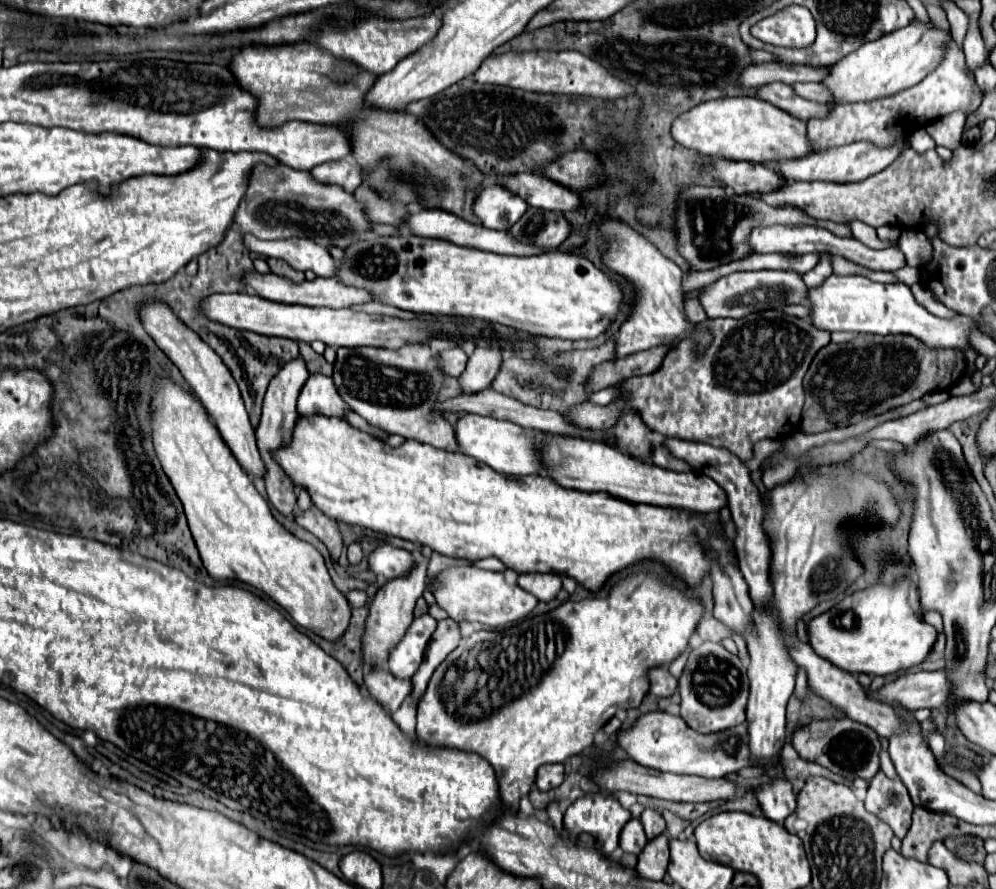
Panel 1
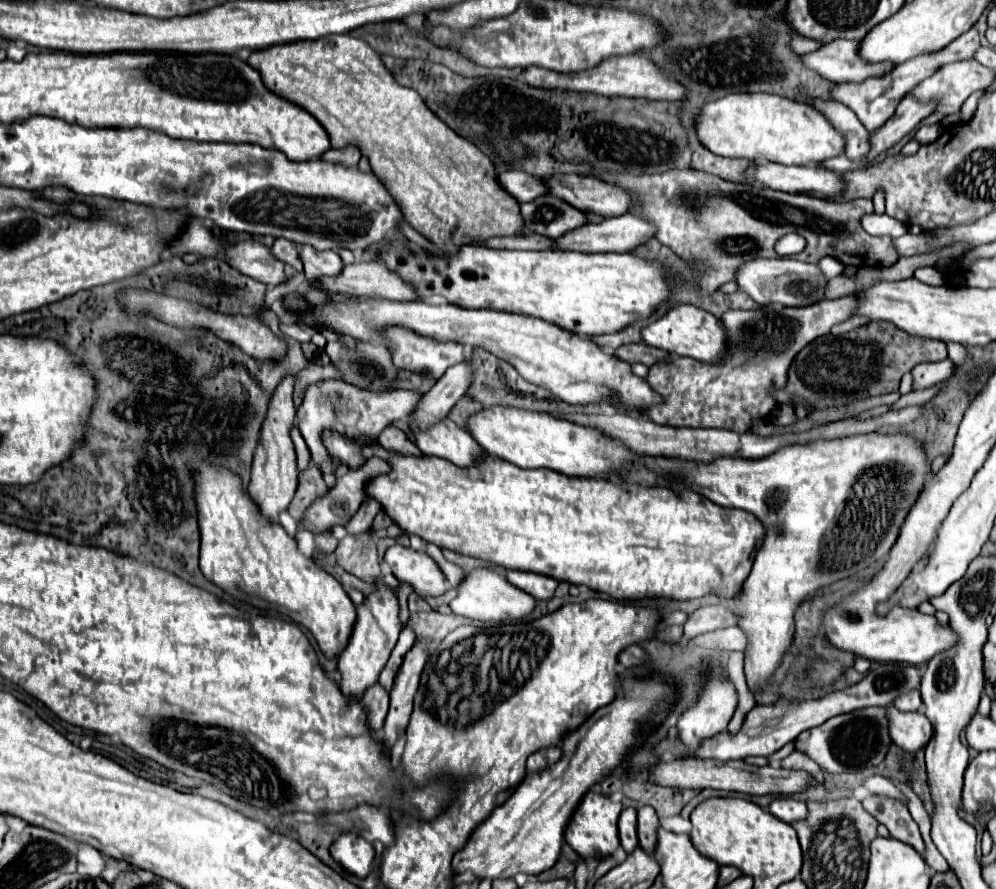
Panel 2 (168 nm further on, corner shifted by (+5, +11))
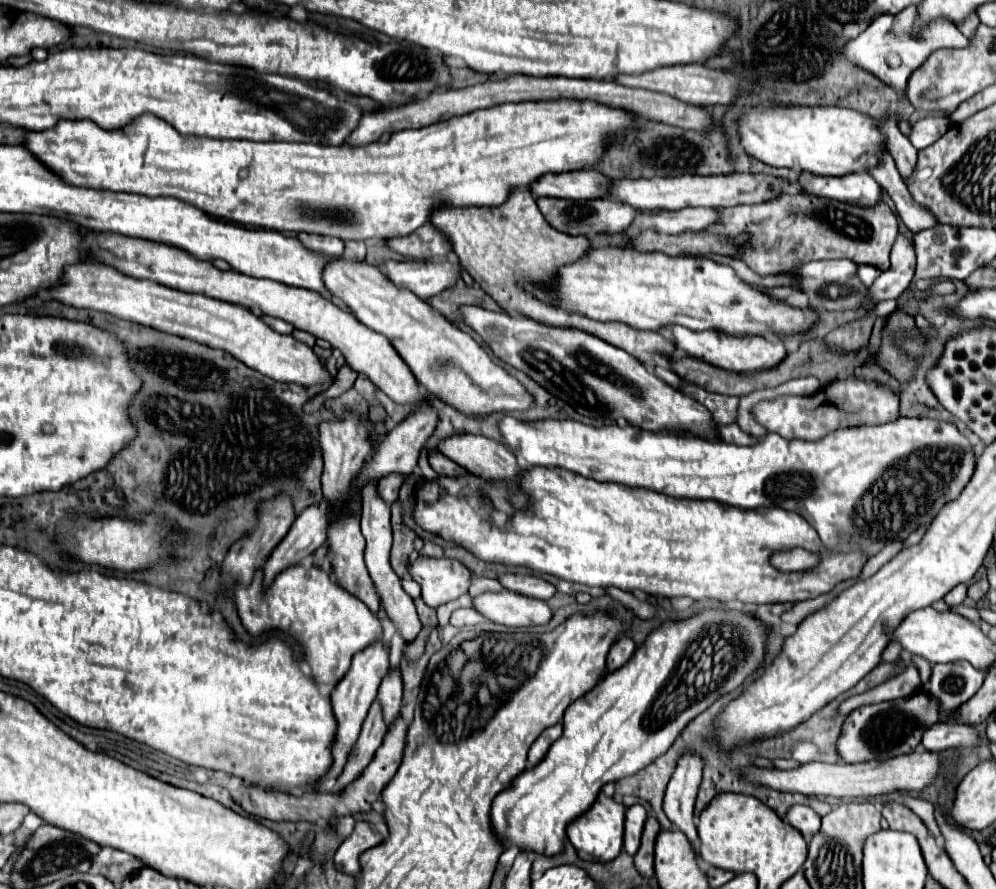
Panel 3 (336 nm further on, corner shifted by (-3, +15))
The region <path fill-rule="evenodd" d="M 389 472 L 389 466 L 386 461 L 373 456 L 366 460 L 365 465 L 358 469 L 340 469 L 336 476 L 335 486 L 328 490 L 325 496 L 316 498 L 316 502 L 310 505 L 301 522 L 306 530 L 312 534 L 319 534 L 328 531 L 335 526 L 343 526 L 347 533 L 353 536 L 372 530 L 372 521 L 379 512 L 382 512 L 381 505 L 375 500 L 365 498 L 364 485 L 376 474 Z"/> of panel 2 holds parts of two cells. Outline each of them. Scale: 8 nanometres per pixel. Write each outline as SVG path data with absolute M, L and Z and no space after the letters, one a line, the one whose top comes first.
M373 456L366 460L365 465L358 469L340 469L336 476L335 486L328 490L325 496L316 498L316 502L310 505L306 510L306 514L301 522L306 530L312 534L319 534L328 531L335 526L343 526L349 521L359 508L362 501L364 501L364 485L368 480L371 480L376 474L389 472L389 466L386 461L380 460L379 457Z
M364 498L360 508L352 514L352 517L349 517L349 521L343 527L348 534L361 536L361 534L372 530L372 521L379 512L382 512L382 510L377 501Z

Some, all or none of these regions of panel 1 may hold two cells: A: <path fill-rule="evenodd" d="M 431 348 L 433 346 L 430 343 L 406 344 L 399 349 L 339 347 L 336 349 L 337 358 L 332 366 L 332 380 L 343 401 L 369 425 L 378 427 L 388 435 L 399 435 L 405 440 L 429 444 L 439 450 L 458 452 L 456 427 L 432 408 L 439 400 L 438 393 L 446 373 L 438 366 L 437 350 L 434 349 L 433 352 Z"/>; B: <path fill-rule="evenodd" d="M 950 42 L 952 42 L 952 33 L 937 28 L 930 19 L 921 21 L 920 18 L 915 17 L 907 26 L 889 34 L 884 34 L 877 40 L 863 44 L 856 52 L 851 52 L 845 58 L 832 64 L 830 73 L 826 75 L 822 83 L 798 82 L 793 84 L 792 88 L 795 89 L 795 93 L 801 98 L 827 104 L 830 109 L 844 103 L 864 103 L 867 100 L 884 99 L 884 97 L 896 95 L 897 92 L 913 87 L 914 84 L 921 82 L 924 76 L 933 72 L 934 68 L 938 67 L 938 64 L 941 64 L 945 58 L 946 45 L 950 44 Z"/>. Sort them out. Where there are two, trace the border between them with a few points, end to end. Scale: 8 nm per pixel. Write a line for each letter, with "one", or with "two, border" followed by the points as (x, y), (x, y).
A: one
B: two, border (822, 83), (834, 99), (828, 104)

